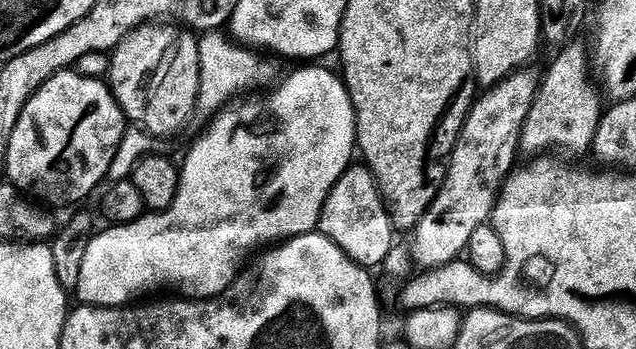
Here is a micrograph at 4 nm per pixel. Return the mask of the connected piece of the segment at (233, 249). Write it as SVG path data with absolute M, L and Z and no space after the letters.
M299 66L299 69L284 82L274 89L275 93L267 100L267 112L275 119L275 128L266 132L263 128L246 128L243 125L243 116L239 112L224 110L210 121L211 129L192 146L187 152L187 157L181 160L179 174L179 189L177 196L164 212L151 212L139 217L131 224L117 224L108 227L108 232L95 236L91 241L86 241L81 252L81 259L75 278L74 295L79 295L78 303L92 308L122 308L138 301L146 292L159 292L155 294L174 294L179 298L189 300L212 300L220 296L232 282L239 277L248 263L247 255L250 252L258 253L268 246L278 245L285 240L292 240L295 236L303 236L306 232L316 231L319 227L319 216L323 213L323 203L327 200L331 188L347 171L352 163L351 155L357 152L357 137L355 135L355 107L351 96L347 93L347 86L338 75L335 76L327 68L311 68L315 66Z

